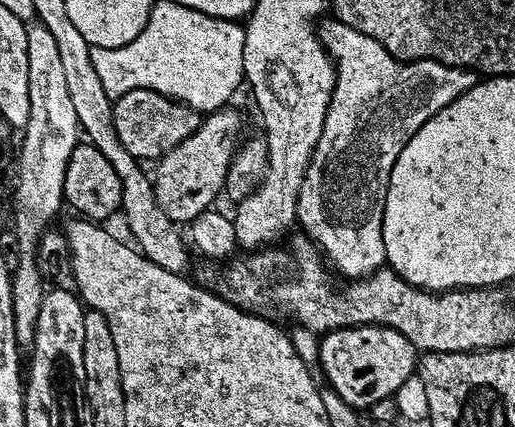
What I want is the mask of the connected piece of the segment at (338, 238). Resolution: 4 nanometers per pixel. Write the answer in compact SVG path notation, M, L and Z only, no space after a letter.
M335 18L321 19L318 35L336 65L336 85L329 102L324 133L304 175L300 201L296 203L296 219L299 227L304 227L305 234L317 244L313 245L322 253L323 259L348 276L344 278L366 278L385 263L382 222L390 174L394 162L398 162L398 154L402 154L406 142L410 142L434 114L473 88L478 76L469 68L446 66L437 60L395 60L381 44L374 42L374 38Z

